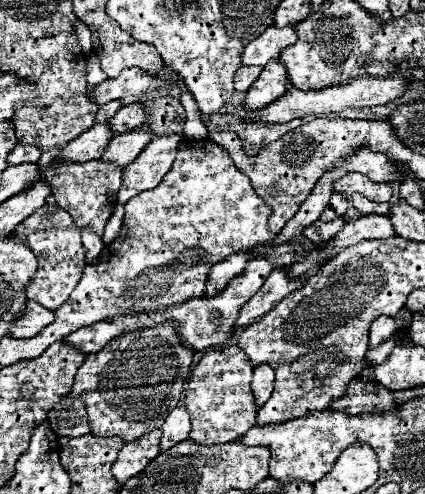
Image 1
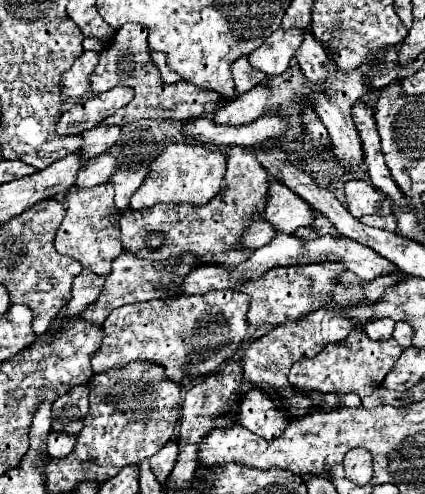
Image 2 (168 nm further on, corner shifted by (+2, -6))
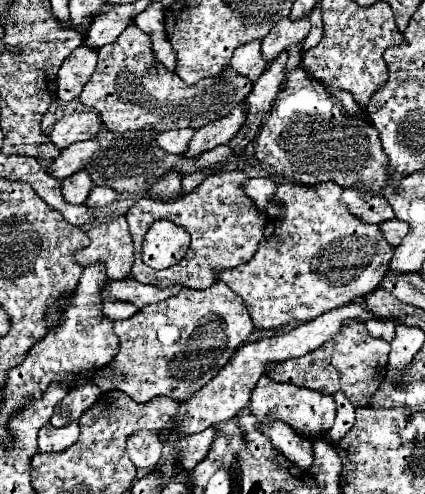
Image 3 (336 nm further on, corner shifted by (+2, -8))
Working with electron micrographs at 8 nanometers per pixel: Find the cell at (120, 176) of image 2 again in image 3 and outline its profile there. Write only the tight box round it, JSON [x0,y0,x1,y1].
[84,186,120,208]

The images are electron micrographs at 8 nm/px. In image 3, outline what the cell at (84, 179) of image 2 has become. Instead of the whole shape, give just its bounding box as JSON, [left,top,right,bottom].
[62,170,92,204]

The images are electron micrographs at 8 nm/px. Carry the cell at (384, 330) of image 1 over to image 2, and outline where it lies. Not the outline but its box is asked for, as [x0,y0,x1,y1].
[364,318,394,340]

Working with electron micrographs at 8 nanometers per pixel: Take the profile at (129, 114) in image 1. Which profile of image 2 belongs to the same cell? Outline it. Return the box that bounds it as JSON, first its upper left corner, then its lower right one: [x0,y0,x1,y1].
[80,126,120,160]

